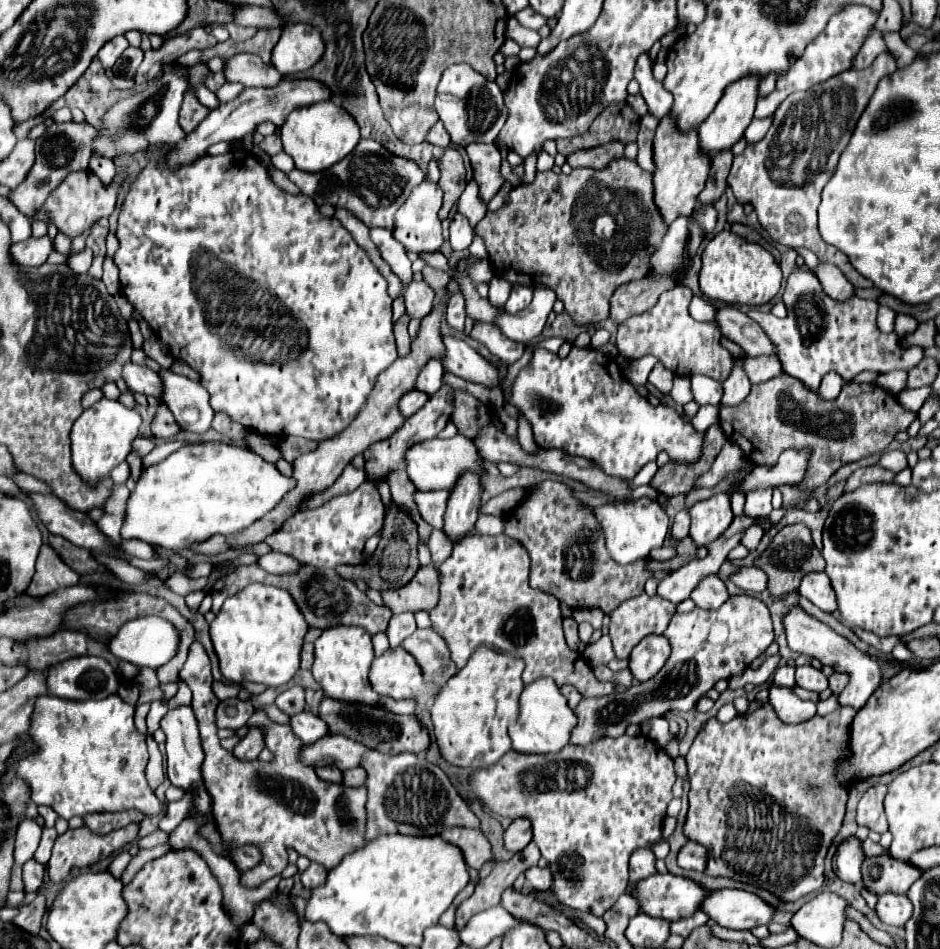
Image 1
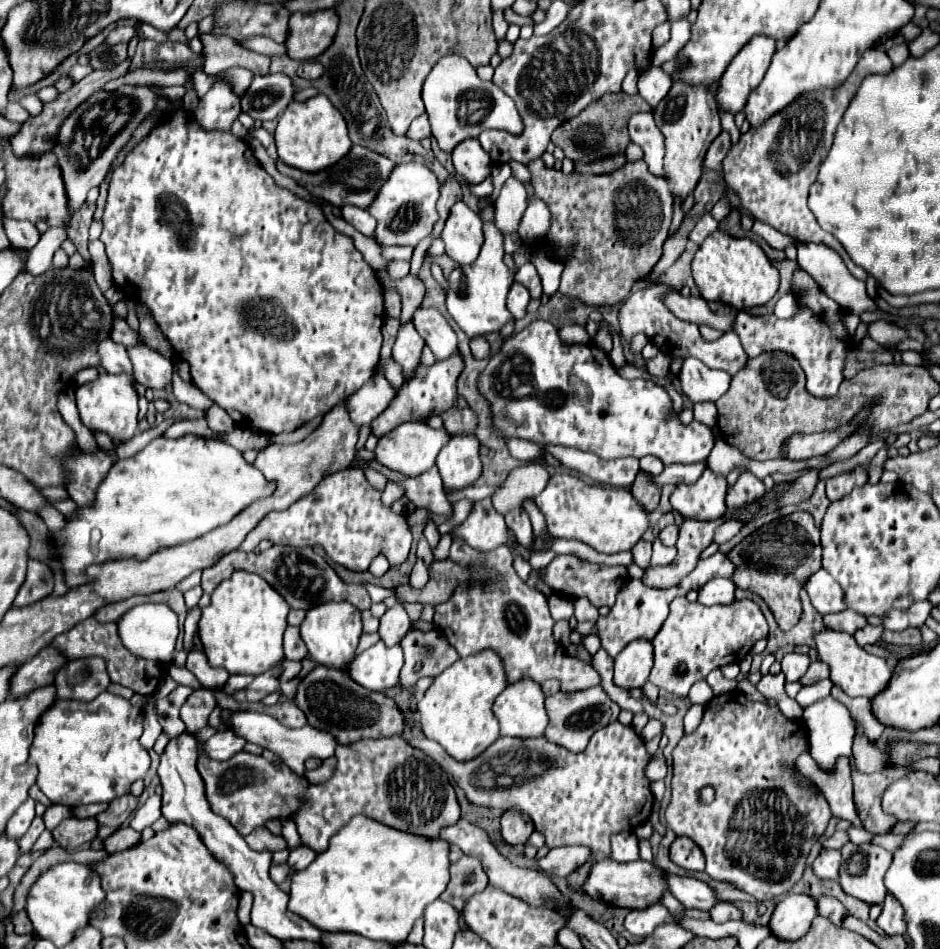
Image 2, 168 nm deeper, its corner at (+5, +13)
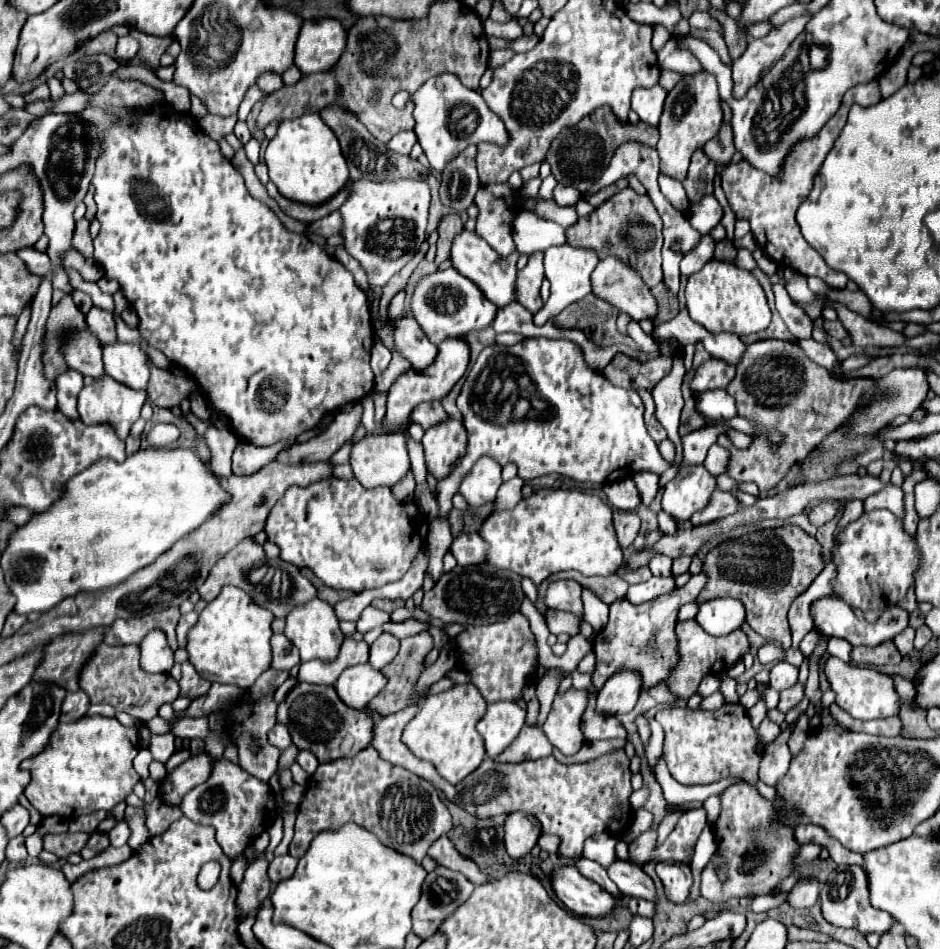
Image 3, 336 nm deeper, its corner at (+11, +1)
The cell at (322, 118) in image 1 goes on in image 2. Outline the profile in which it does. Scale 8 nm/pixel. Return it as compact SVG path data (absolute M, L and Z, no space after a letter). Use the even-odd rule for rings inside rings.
M315 95L303 103L293 101L279 119L279 125L275 129L275 143L279 159L285 165L307 173L317 173L335 165L351 149L345 119L341 113L337 113L337 109L333 109L331 101L325 95Z

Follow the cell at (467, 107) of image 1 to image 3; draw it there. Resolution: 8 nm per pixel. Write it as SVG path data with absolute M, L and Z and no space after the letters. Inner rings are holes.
M441 73L427 79L413 95L413 103L413 115L417 121L415 133L429 159L429 165L435 171L443 171L445 165L469 145L495 143L505 147L511 141L511 137L507 137L509 131L505 129L505 123L499 119L499 115L495 115L487 107L487 103L477 91L467 89L453 73Z

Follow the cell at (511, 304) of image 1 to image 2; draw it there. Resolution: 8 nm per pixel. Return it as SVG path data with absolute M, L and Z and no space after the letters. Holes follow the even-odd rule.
M513 283L511 285L511 291L507 295L507 309L513 313L515 319L523 319L527 315L527 305L529 305L531 297L529 297L529 291L519 285L519 283Z

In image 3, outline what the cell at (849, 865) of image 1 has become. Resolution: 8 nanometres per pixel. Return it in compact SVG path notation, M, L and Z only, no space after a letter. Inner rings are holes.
M807 877L807 879L801 879L789 893L789 903L793 907L811 907L817 903L819 899L819 889L821 889L821 883L819 879L815 877Z

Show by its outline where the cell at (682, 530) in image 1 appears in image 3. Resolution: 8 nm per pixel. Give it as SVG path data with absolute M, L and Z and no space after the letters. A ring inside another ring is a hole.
M657 553L651 561L649 561L649 569L653 575L671 575L671 557Z

